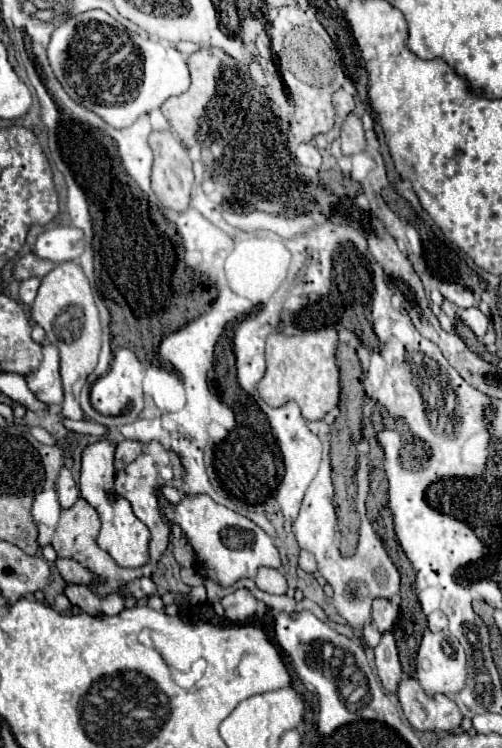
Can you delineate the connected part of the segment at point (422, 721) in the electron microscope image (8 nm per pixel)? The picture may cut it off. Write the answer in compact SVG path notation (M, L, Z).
M403 675L397 697L403 713L417 731L455 731L461 725L461 713L455 701L447 695L427 695L415 677Z

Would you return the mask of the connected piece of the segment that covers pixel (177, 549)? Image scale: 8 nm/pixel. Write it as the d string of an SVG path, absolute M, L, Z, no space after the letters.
M171 523L171 533L173 533L173 555L179 563L179 567L195 567L195 551L187 543L187 539L177 523Z

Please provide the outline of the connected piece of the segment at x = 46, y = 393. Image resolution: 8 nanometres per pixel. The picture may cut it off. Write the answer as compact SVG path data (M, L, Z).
M51 343L43 345L43 363L41 367L27 375L29 389L47 405L63 401L63 385L59 377L59 349Z

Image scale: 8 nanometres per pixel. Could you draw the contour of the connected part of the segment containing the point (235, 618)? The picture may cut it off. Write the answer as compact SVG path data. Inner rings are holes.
M239 587L233 593L225 595L221 599L221 605L225 609L225 617L231 623L245 623L255 615L259 601L247 587Z

